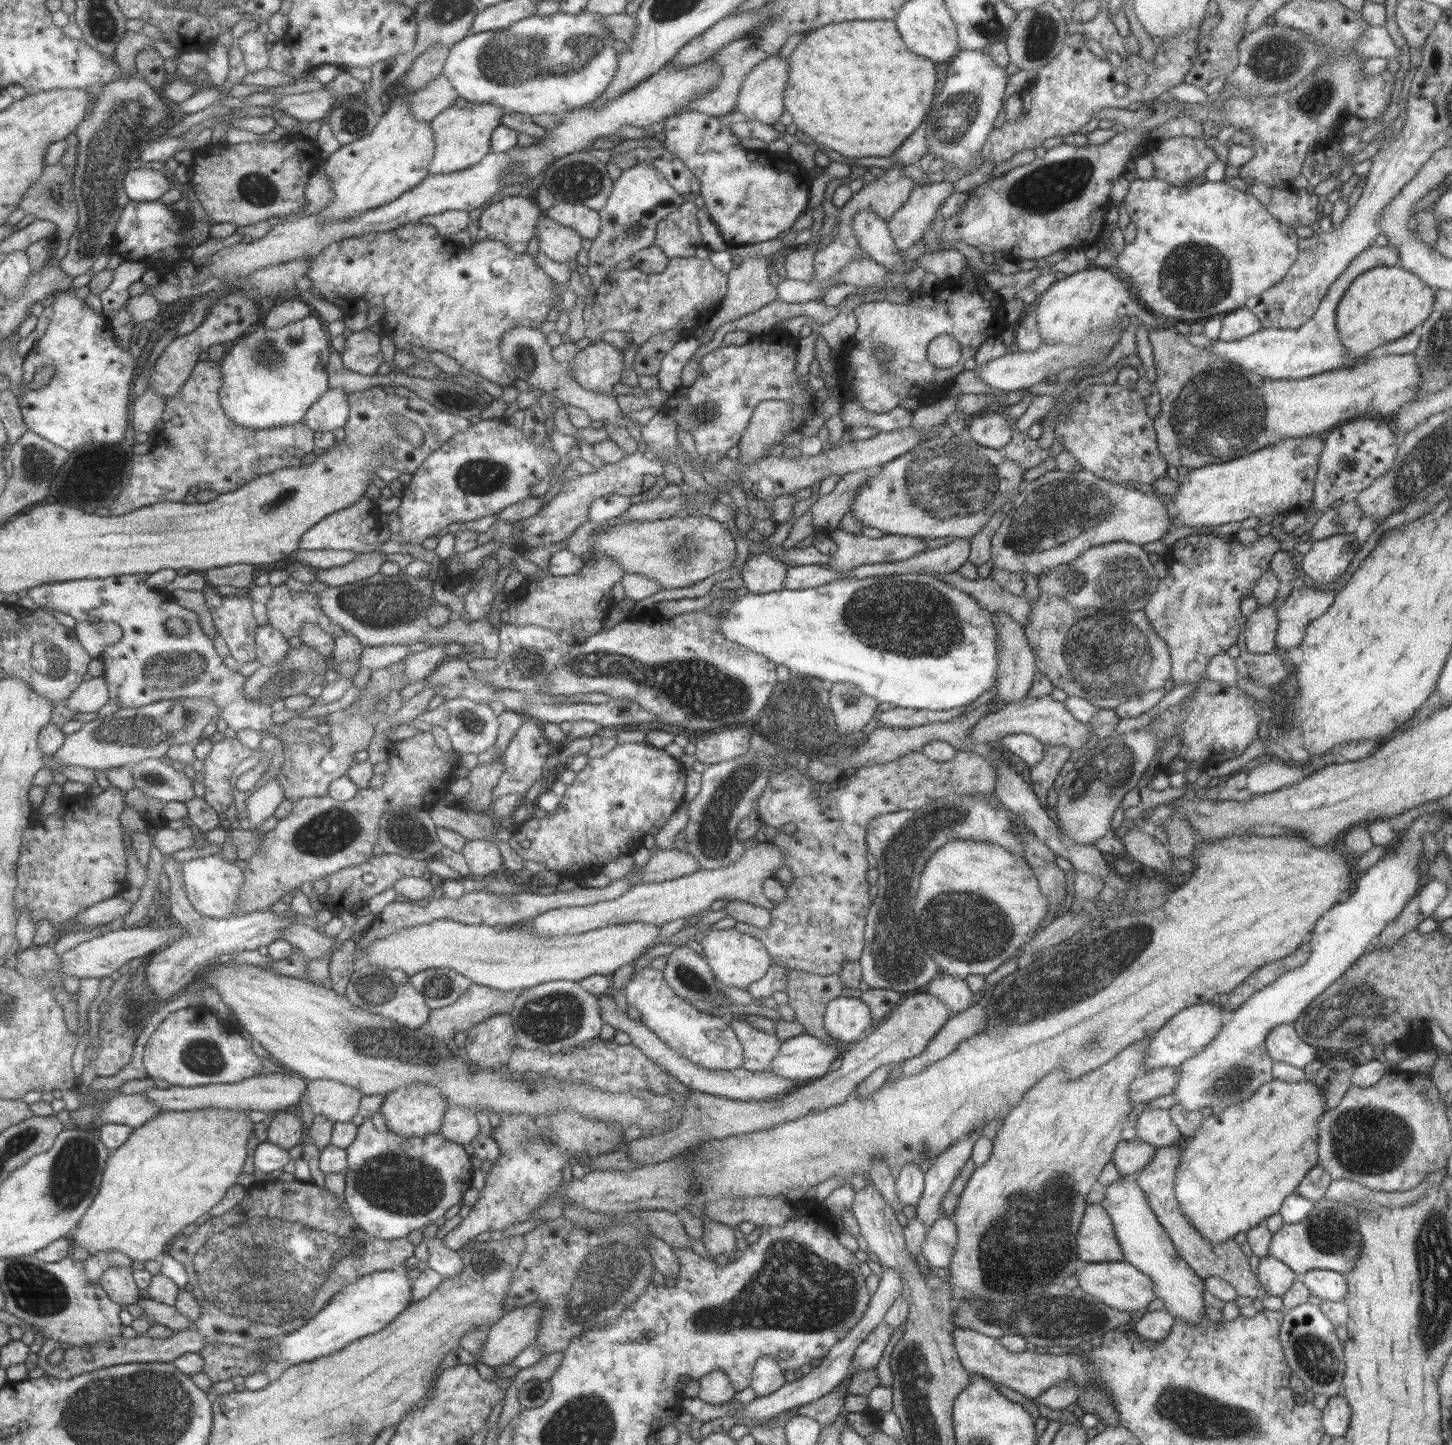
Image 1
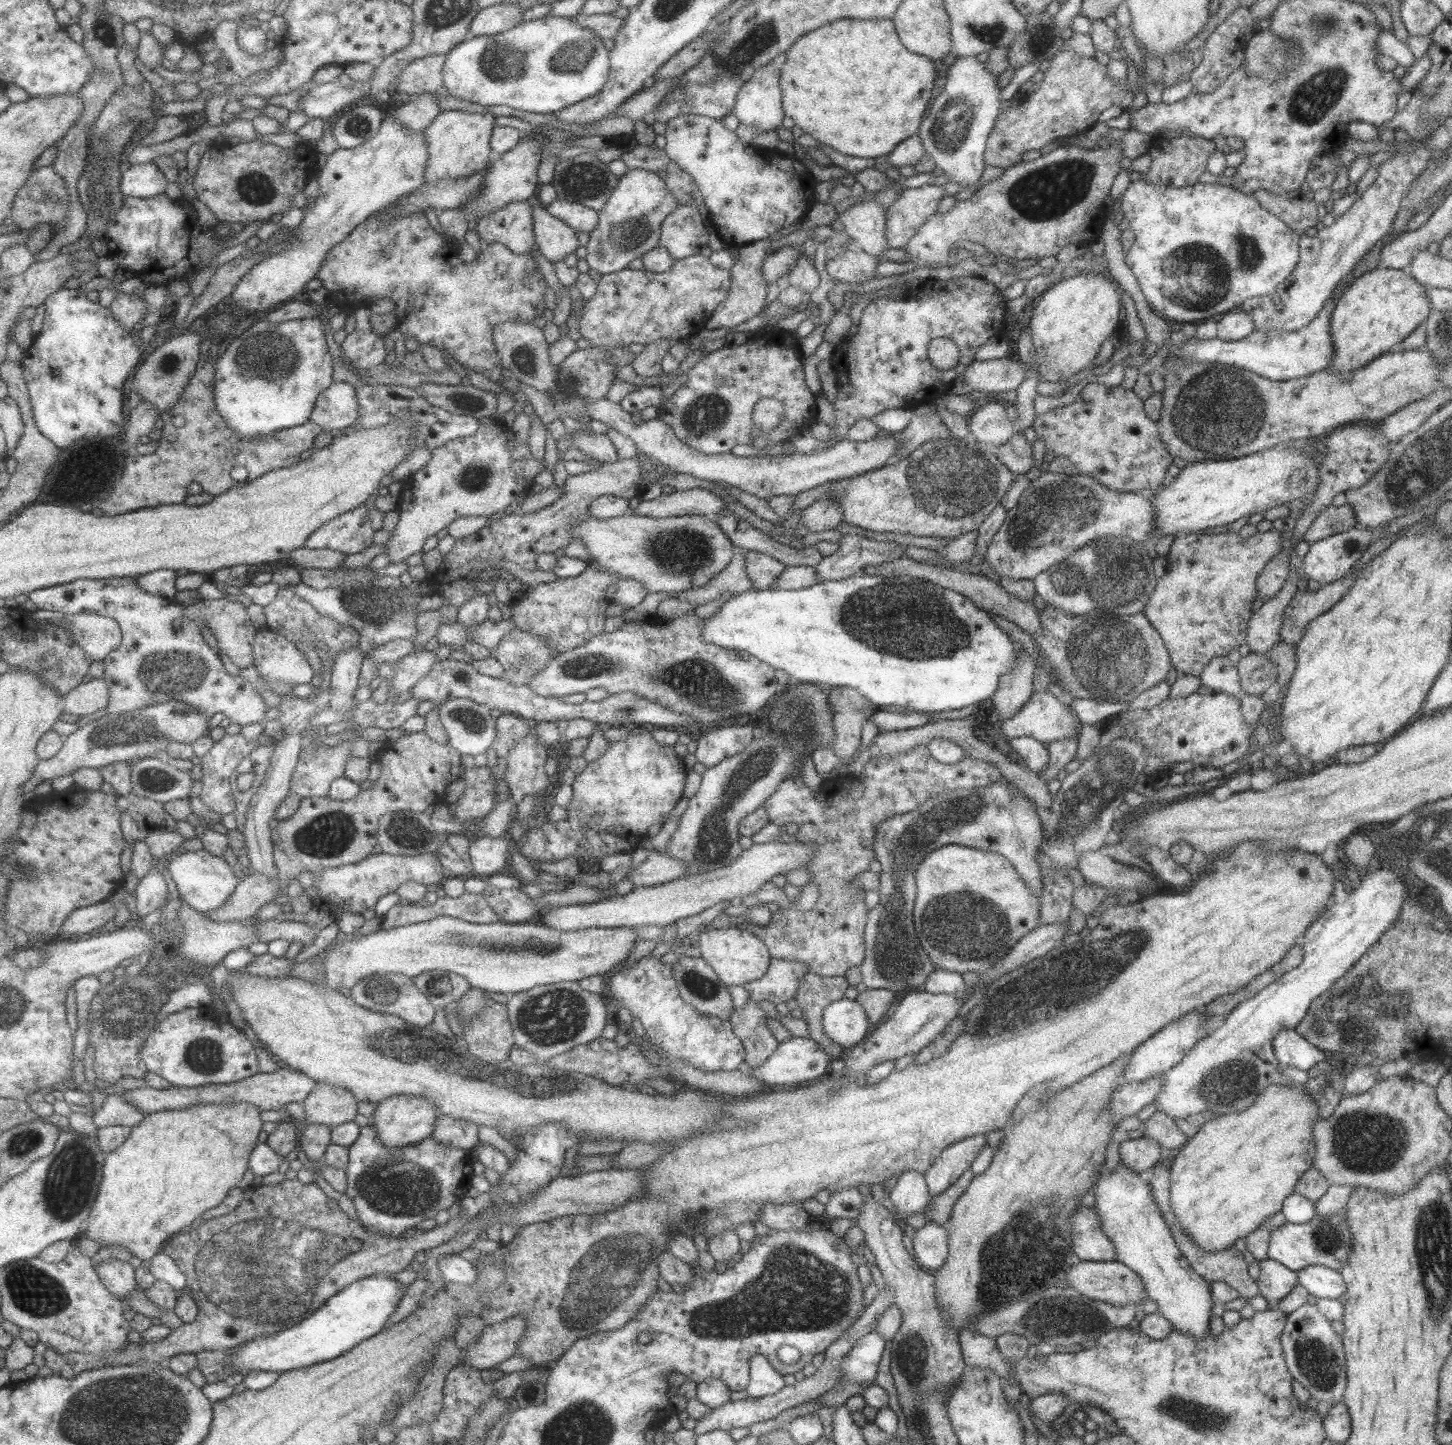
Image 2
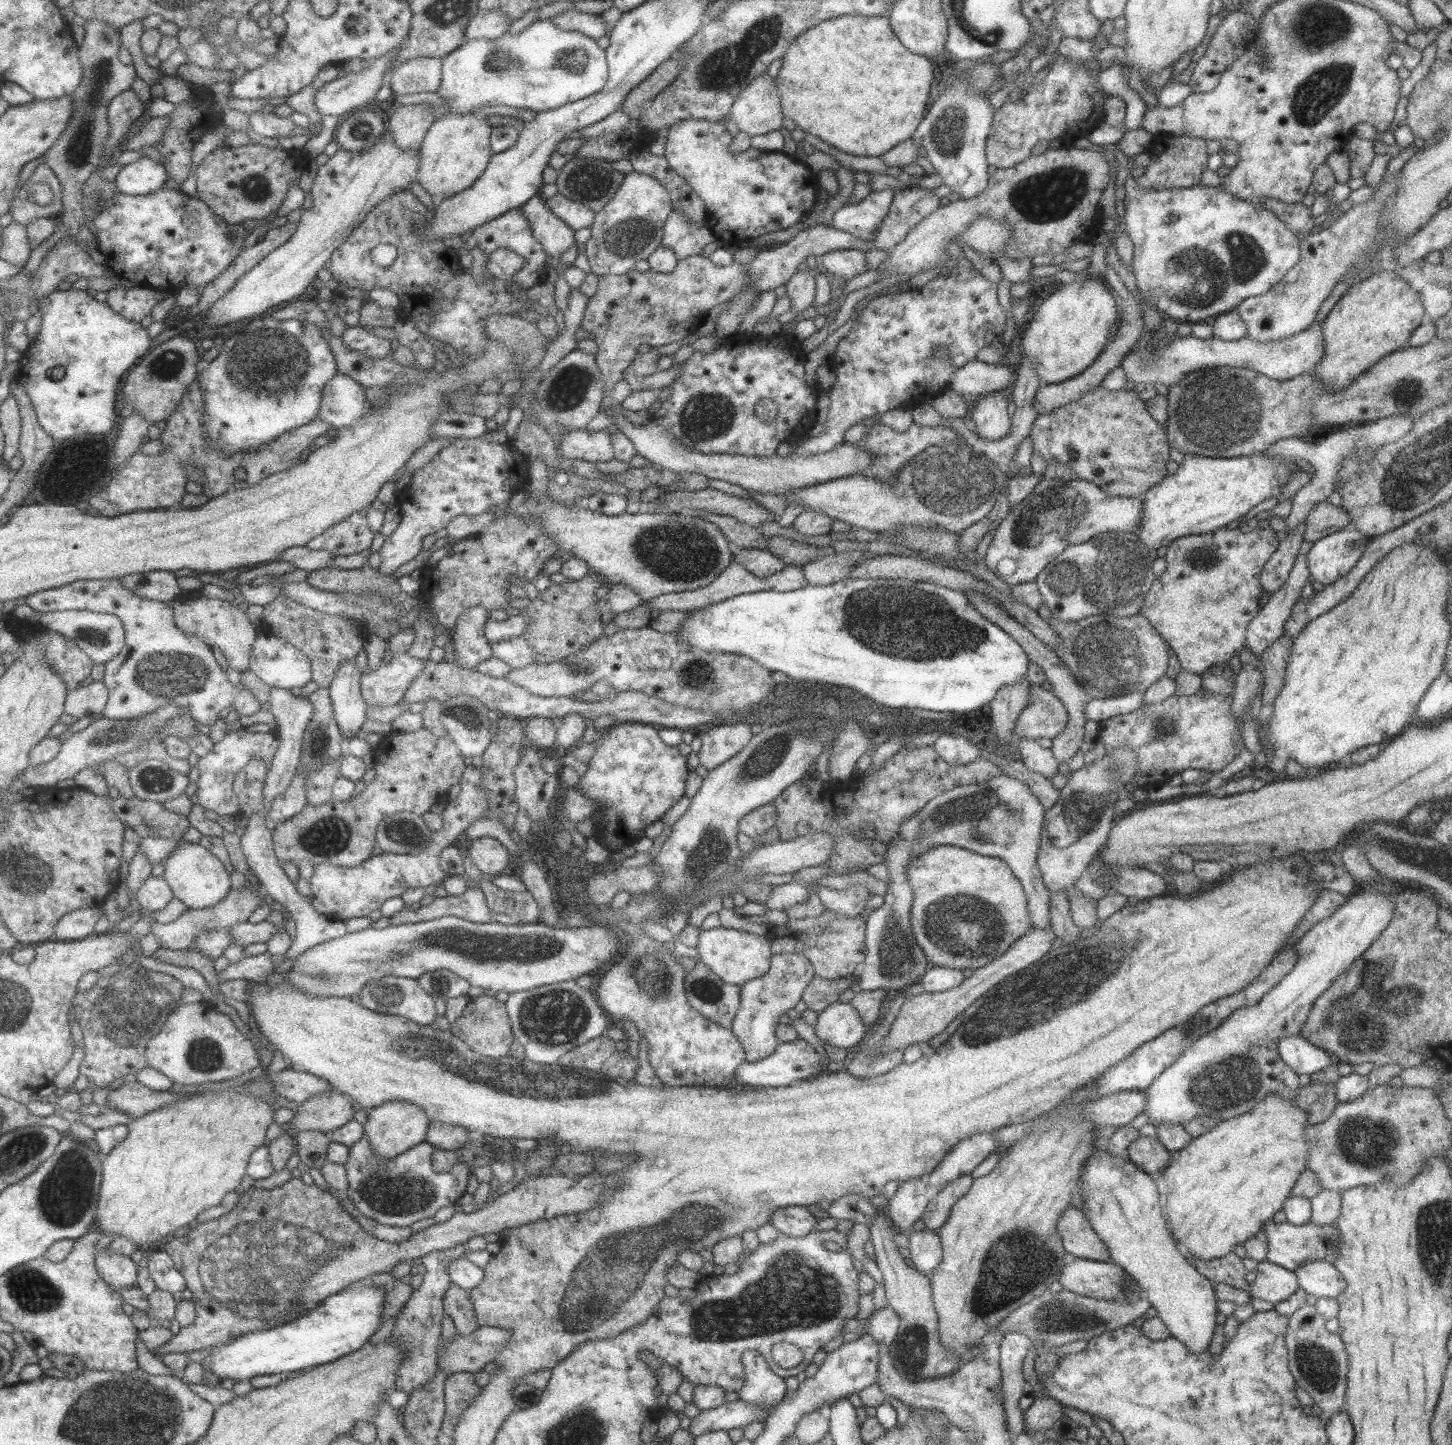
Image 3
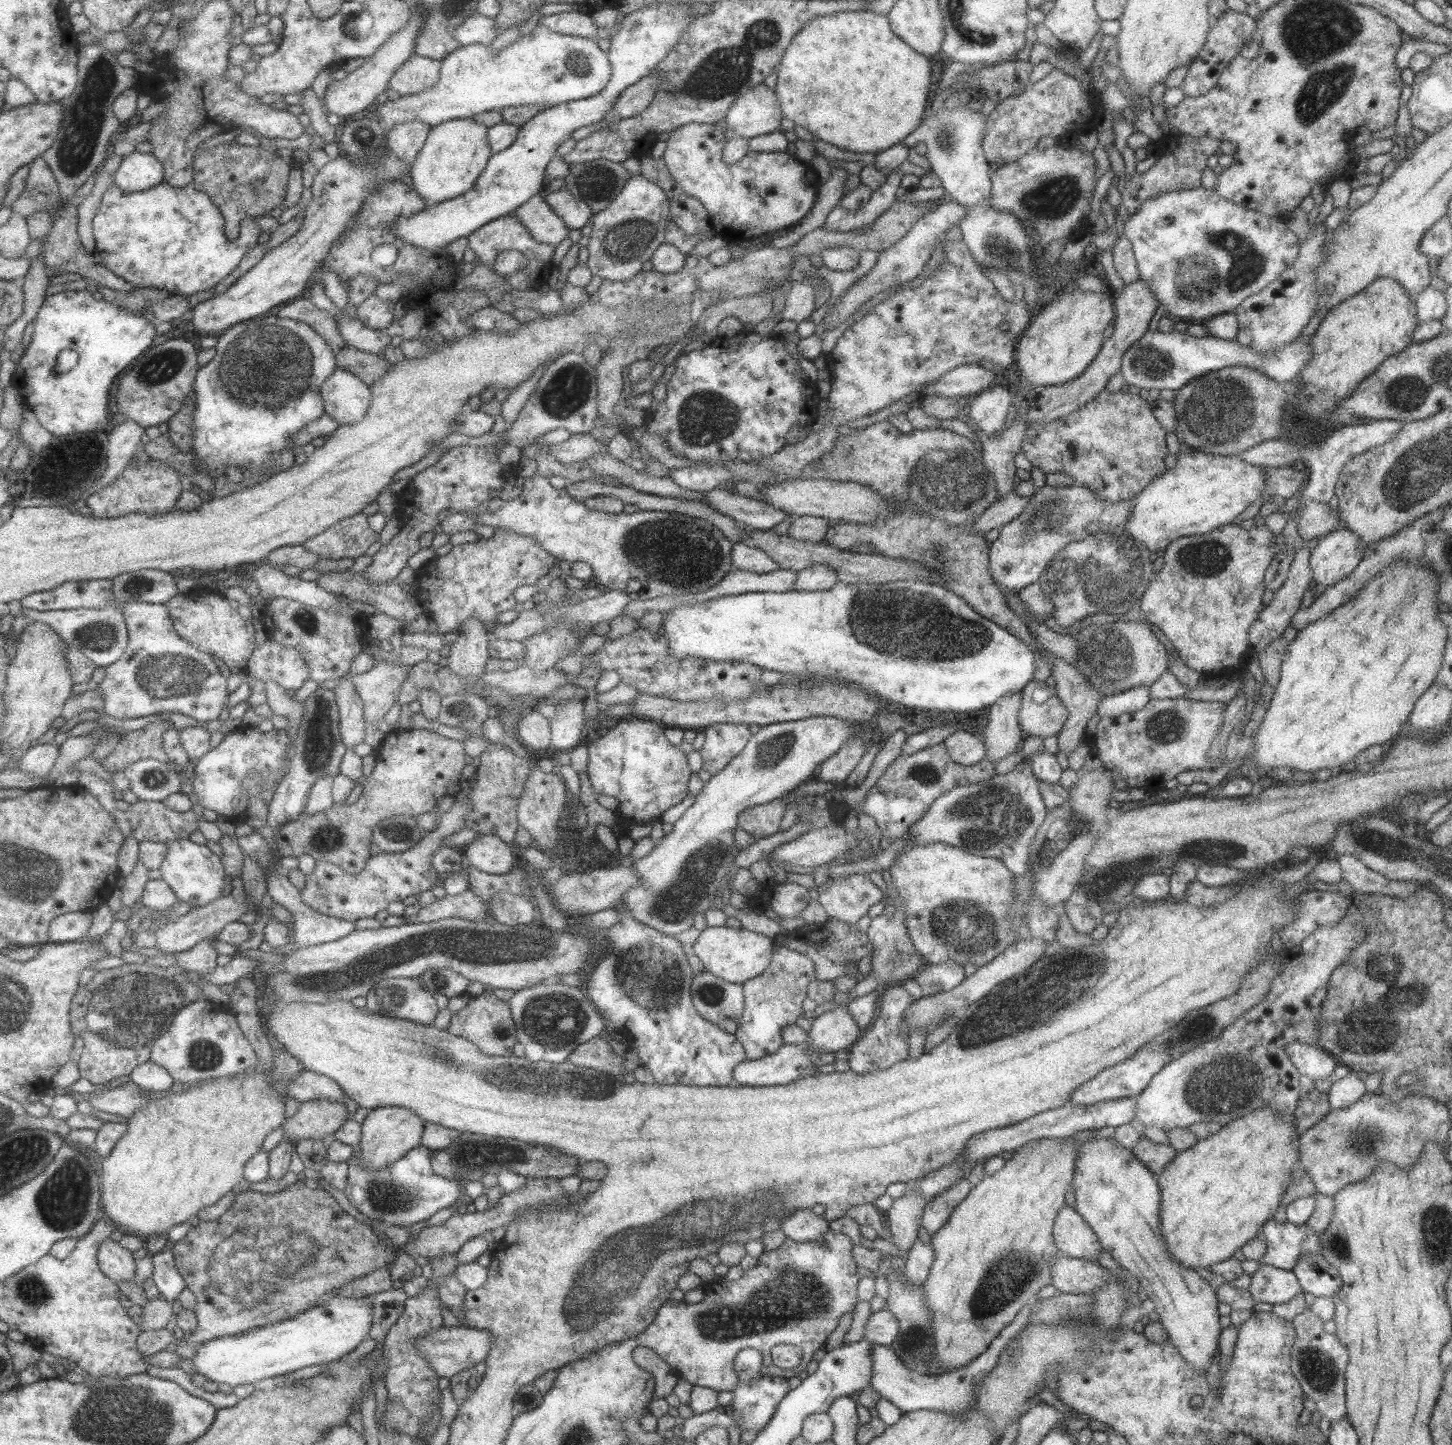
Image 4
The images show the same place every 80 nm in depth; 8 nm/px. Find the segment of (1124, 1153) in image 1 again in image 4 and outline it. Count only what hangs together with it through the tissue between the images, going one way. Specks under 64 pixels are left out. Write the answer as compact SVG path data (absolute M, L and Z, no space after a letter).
M1144 1136L1132 1146L1130 1151L1154 1176L1158 1176L1177 1154L1172 1146L1152 1142Z

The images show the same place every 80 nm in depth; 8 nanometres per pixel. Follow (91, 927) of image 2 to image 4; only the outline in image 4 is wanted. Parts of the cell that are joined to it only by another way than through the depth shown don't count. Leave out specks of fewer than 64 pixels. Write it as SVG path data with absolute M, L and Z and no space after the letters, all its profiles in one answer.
M90 911L68 912L55 917L50 926L51 943L70 943L84 940L91 930L93 914Z

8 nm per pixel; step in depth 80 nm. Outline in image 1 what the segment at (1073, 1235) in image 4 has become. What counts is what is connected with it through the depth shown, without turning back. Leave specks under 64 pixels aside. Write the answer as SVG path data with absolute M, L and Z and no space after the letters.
M1099 1203L1086 1204L1075 1238L1080 1263L1121 1262L1123 1252L1113 1234L1113 1223Z

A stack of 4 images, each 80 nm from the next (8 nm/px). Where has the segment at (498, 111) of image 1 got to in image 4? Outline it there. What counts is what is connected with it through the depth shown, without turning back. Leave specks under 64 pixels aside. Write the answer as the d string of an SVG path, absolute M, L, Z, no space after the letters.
M475 117L446 120L430 127L410 168L413 190L427 206L455 198L474 186L491 153L487 131L488 128Z

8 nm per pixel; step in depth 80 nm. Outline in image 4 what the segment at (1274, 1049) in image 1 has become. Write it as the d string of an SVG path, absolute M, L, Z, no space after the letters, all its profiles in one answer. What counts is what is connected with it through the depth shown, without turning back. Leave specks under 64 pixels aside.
M1295 1041L1287 1043L1284 1052L1296 1066L1298 1073L1311 1080L1322 1079L1333 1072L1335 1059L1318 1045L1310 1045Z

